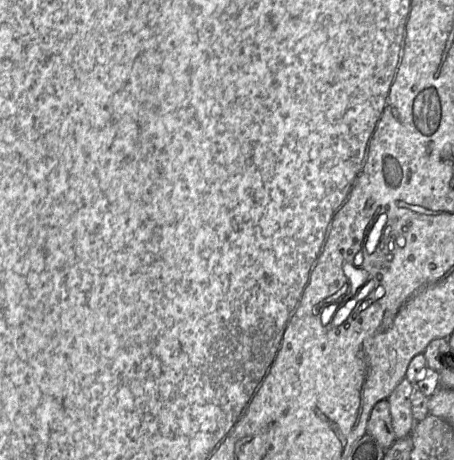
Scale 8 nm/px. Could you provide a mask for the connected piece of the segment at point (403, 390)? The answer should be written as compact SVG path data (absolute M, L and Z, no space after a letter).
M404 378L388 397L396 440L410 436L415 425L412 415L412 393L415 386Z

